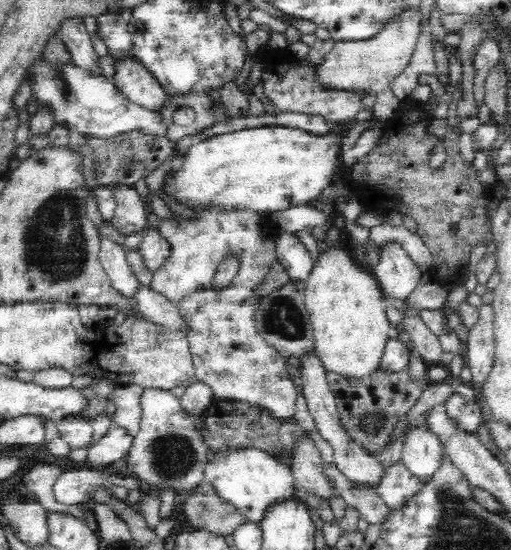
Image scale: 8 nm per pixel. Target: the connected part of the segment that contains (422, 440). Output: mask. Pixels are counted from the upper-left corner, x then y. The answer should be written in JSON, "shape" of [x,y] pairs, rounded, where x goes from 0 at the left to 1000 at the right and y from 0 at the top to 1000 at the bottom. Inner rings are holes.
{"shape":[[[830,771],[793,789],[785,838],[826,875],[836,876],[859,855],[865,829],[859,798]]]}

